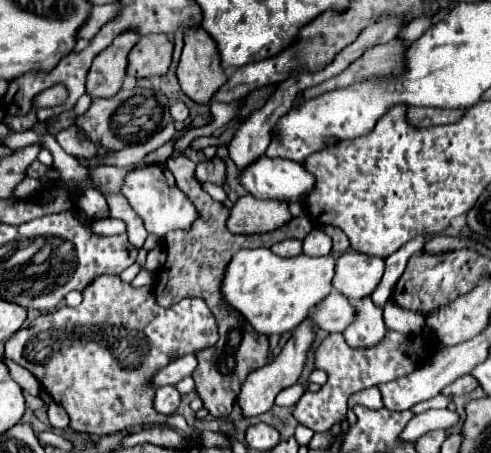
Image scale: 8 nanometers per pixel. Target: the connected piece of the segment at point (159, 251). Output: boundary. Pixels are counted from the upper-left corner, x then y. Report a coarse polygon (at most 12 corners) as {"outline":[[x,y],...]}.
{"outline":[[163,246],[147,254],[147,268],[155,272],[165,262]]}

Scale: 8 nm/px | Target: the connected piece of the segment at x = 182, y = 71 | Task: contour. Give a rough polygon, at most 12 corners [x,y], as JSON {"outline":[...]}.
{"outline":[[203,28],[185,34],[177,78],[209,104],[227,82],[217,44]]}

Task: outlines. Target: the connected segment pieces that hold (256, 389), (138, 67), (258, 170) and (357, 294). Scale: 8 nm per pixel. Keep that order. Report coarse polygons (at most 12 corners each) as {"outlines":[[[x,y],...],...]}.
{"outlines":[[[309,320],[269,366],[247,376],[237,404],[245,418],[271,410],[299,380],[315,328]],[[149,34],[129,52],[127,74],[163,76],[173,44],[165,34]],[[263,156],[241,172],[255,198],[297,202],[315,176],[297,162]],[[343,252],[333,288],[347,298],[369,296],[385,260]]]}

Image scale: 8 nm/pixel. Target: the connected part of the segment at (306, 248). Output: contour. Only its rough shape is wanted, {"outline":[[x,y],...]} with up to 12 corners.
{"outline":[[313,228],[303,240],[303,254],[331,254],[331,238]]}

